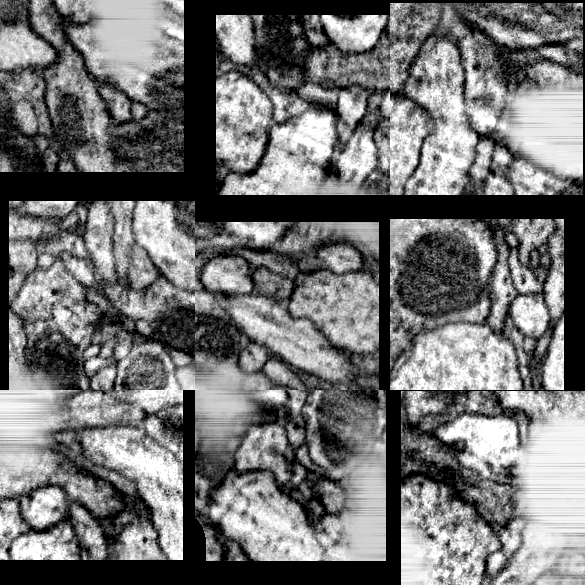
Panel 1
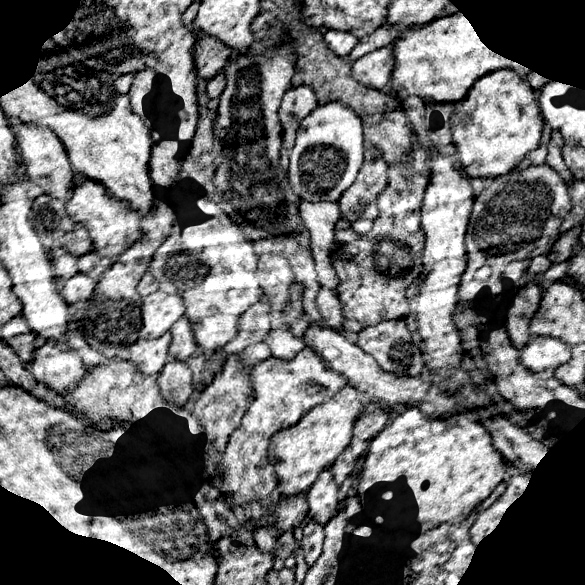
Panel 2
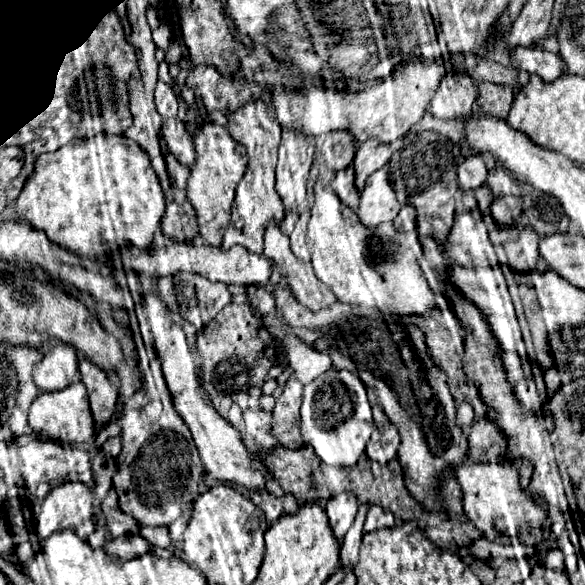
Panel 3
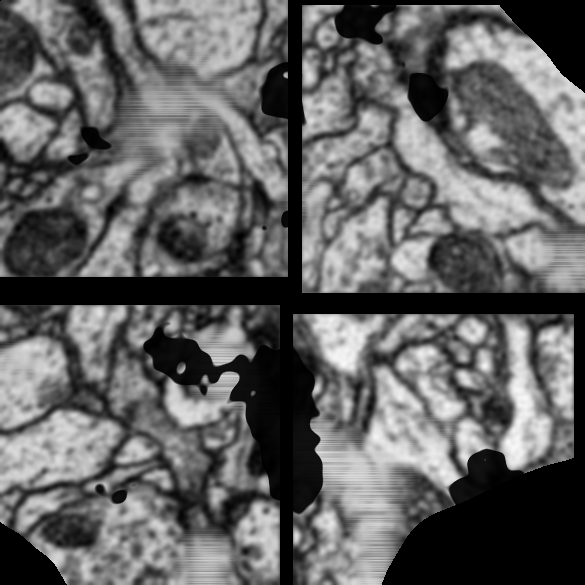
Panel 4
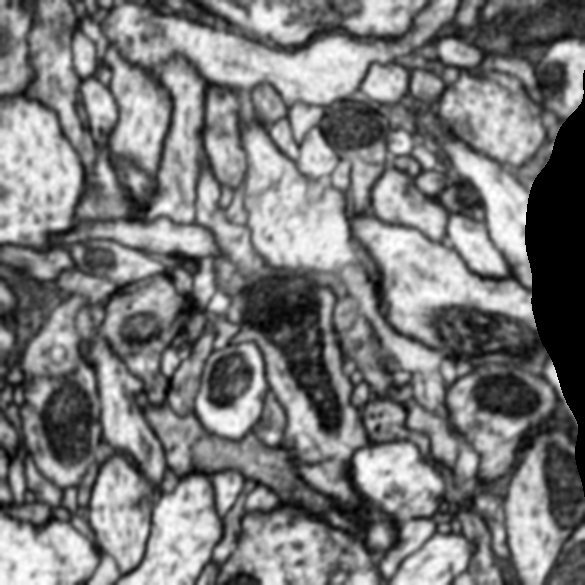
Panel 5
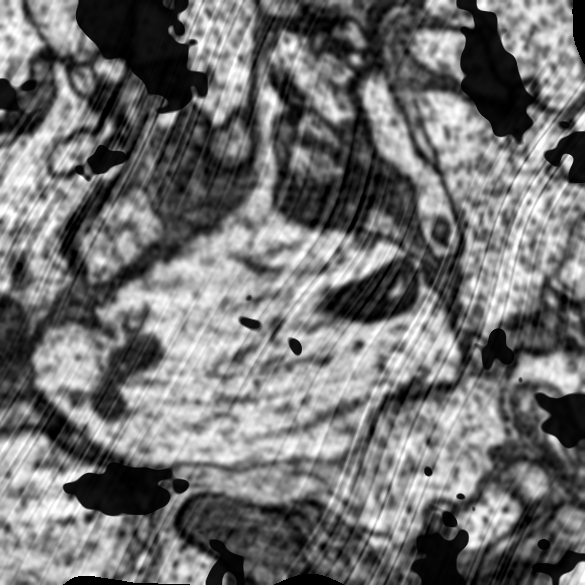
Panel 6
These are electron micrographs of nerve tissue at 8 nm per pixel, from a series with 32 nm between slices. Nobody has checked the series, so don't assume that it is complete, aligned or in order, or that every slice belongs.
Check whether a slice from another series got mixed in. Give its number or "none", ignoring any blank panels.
6

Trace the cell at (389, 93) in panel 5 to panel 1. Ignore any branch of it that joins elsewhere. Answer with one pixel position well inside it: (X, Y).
(223, 277)

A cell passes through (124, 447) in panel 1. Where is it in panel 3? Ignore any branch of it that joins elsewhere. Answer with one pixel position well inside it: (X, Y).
(226, 459)

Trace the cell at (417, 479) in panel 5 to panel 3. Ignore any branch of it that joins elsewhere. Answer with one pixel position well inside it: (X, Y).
(495, 504)

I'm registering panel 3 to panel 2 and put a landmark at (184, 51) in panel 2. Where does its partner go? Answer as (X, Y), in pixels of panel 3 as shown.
(509, 436)

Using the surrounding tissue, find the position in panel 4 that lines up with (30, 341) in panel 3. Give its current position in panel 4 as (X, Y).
(54, 65)

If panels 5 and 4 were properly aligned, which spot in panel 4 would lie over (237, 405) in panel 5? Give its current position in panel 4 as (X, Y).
(201, 403)

